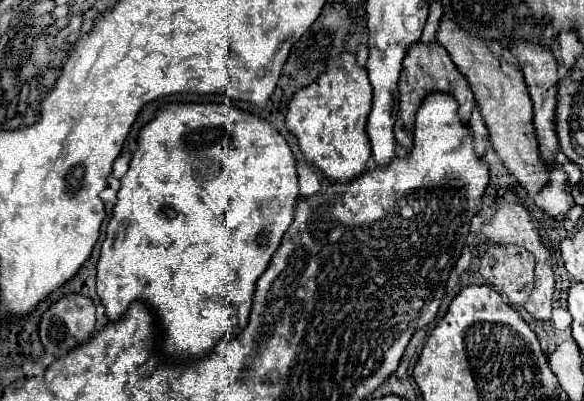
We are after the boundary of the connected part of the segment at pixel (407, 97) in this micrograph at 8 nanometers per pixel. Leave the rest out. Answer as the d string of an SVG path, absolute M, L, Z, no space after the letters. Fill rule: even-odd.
M413 42L413 46L407 50L405 58L403 58L403 70L399 76L399 112L397 112L397 122L395 122L395 138L401 144L401 148L405 152L411 150L413 144L413 124L415 124L415 112L421 106L423 98L433 92L433 90L445 90L451 96L457 98L459 102L459 116L463 122L469 122L471 118L471 110L475 106L475 98L473 92L469 88L467 78L455 68L455 64L451 62L447 50L439 44L439 42Z

